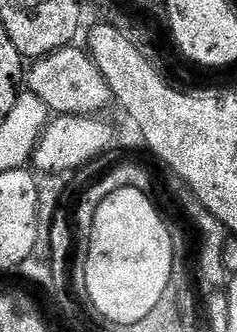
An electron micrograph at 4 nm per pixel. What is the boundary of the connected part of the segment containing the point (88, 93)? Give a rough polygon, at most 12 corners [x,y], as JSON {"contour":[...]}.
{"contour":[[65,46],[28,70],[55,115],[98,116],[114,93],[85,49]]}

